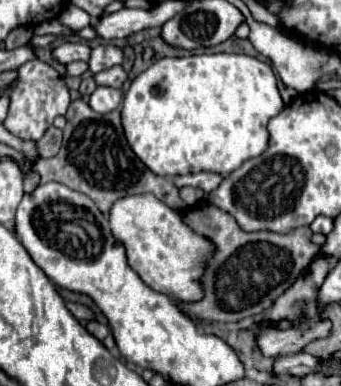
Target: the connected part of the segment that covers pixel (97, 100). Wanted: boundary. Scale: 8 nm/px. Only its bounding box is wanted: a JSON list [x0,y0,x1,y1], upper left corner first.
[89,86,121,114]

